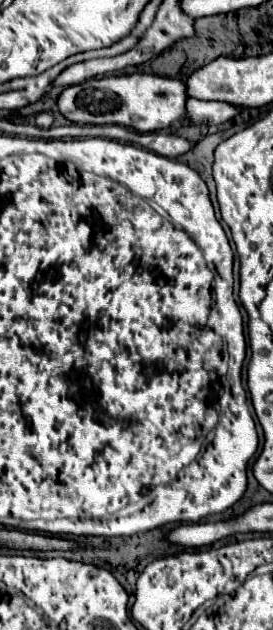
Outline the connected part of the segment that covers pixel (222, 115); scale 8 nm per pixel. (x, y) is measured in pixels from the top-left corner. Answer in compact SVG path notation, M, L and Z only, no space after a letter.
M187 98L187 118L193 124L223 124L231 120L241 108L225 102L203 102L197 98Z

